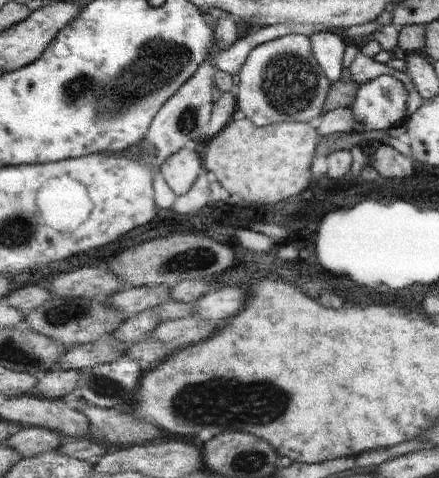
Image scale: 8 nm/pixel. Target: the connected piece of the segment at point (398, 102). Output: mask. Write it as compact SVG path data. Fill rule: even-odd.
M391 73L384 74L359 86L350 109L365 129L386 129L402 124L406 99L408 91L404 83L394 79Z

